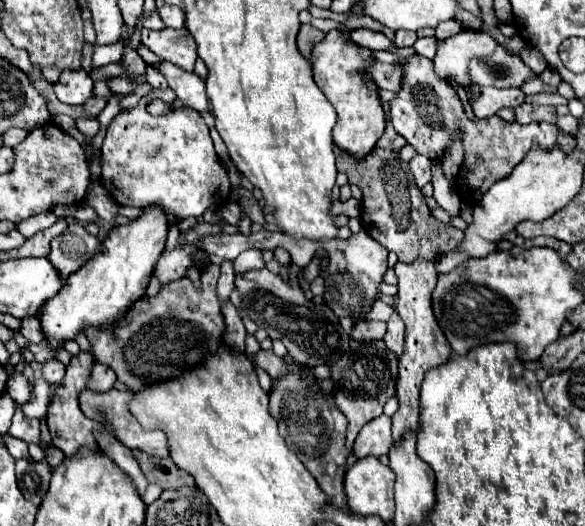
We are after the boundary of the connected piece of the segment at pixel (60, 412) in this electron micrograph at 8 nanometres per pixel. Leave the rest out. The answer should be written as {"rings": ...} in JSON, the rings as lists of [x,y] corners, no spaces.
{"rings":[[[80,352],[78,356],[72,356],[70,364],[66,366],[64,380],[58,386],[54,386],[54,390],[52,390],[52,398],[50,398],[50,404],[48,404],[48,416],[46,416],[48,430],[52,434],[54,446],[58,446],[66,456],[76,454],[76,450],[82,448],[82,446],[98,450],[98,446],[94,442],[94,436],[92,436],[92,430],[96,430],[96,428],[106,430],[104,424],[86,418],[80,412],[80,406],[78,406],[78,394],[86,388],[86,380],[88,380],[88,374],[90,374],[92,366],[94,366],[94,356],[90,352]]]}

